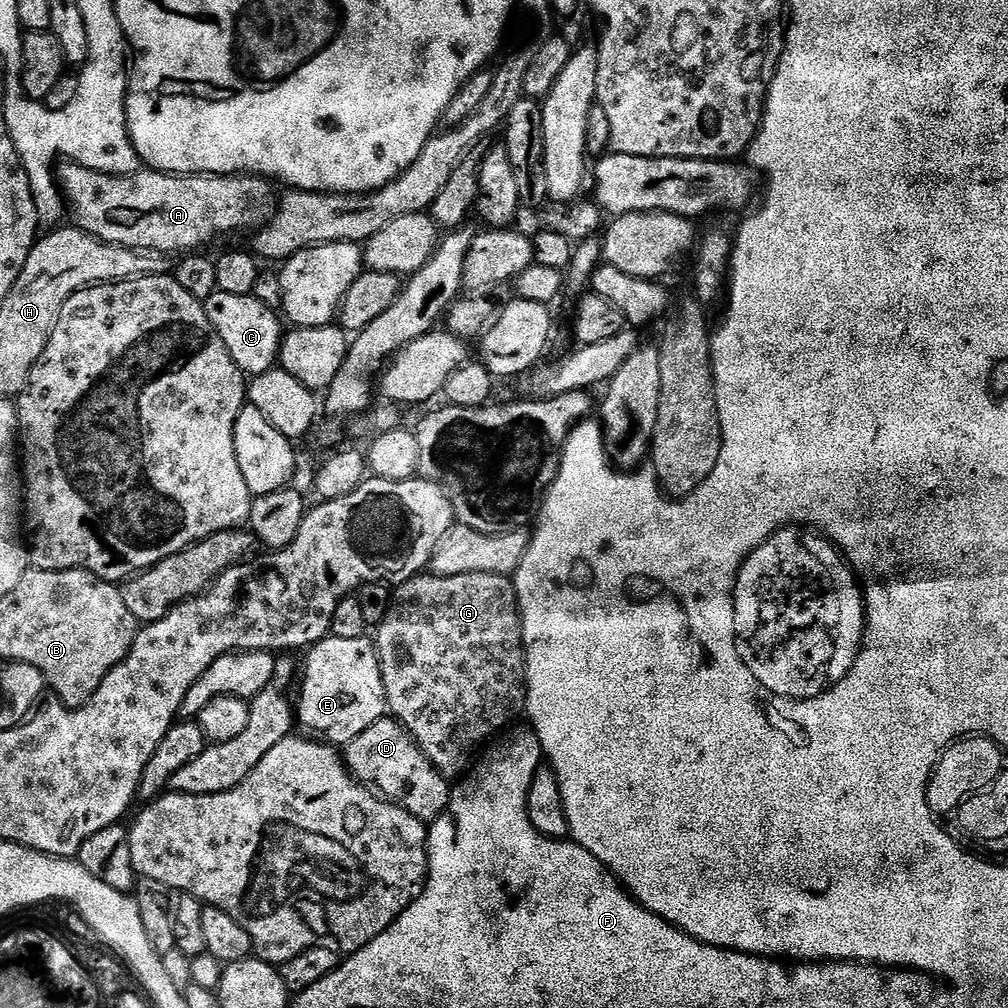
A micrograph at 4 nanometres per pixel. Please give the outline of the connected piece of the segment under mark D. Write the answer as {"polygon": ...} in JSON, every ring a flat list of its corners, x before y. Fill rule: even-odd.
{"polygon":[[385,718,362,730,343,749,342,759,352,777,371,786,383,799,399,804,414,818,431,822,448,808,449,781,426,759,411,734,397,720]]}

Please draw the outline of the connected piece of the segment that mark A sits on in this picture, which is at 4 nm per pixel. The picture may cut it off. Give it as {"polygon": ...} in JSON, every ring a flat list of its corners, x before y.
{"polygon":[[64,162,61,165,61,168,60,165,58,168,58,188,70,213,70,220,72,216,71,223,107,244,135,248,142,252,184,254,189,250,203,249,200,247,210,243,215,236,228,236,231,232,252,234,275,216,278,207,278,192,271,188,273,185,265,177,255,174,182,176,141,170,133,172,130,176,108,176,81,164]]}

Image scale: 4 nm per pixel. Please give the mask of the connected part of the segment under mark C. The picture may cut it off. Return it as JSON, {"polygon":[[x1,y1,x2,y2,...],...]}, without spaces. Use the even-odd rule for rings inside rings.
{"polygon":[[217,290,210,299,203,301,206,314,218,334,218,338,222,338,222,342,226,342,226,350,230,354,230,358,234,358,236,365,249,377,260,376,263,372,269,372,271,368,277,367,280,359,282,339,282,329,280,330,281,317,278,315,278,312,278,317,276,317,275,310,267,308,258,297,259,295,256,294,239,296,238,294,226,294]]}

